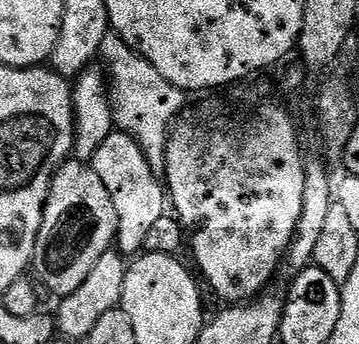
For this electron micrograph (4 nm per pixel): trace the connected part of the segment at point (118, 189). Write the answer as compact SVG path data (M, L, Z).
M114 131L107 135L95 151L91 164L95 175L103 179L111 203L117 212L116 248L122 254L137 255L145 248L145 240L150 227L167 213L167 190L151 171L139 143L126 132Z

